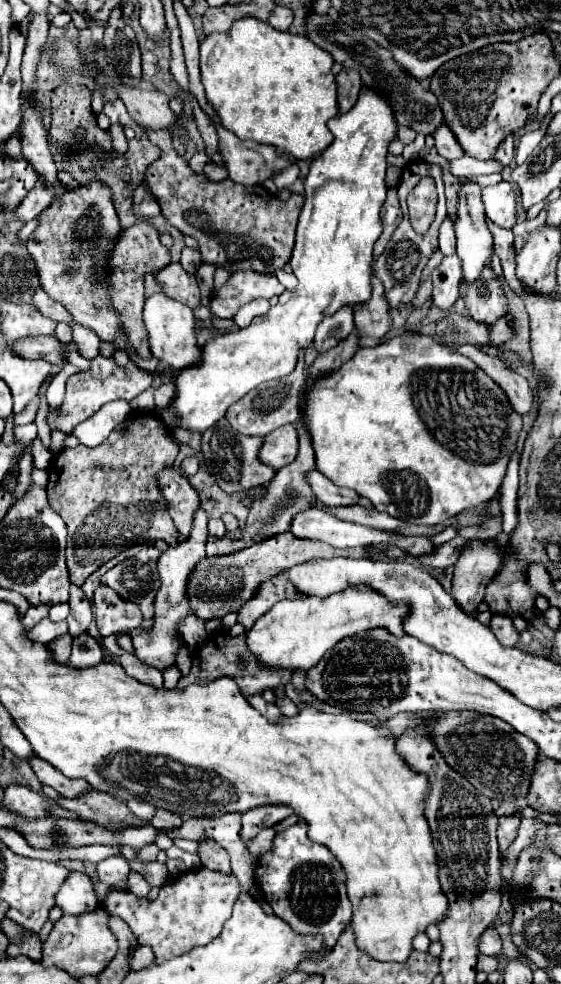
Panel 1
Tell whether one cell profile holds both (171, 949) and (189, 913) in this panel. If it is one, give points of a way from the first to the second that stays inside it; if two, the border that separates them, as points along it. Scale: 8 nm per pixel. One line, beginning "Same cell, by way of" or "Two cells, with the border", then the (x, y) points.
Same cell, by way of (182, 932)

